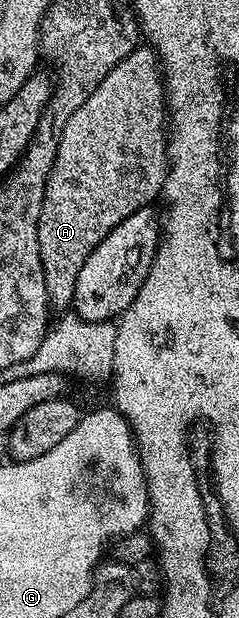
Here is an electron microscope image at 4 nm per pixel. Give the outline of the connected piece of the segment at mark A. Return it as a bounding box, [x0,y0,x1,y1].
[37,46,169,309]

